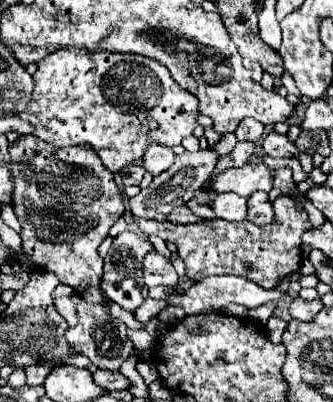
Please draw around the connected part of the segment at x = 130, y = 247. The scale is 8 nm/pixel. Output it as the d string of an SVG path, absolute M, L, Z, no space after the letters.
M123 231L119 233L115 239L113 239L113 245L109 249L109 253L105 255L105 265L103 265L103 275L101 275L101 283L99 287L103 289L103 293L107 293L107 299L119 303L123 309L127 311L133 311L135 307L139 307L143 303L143 297L141 297L141 287L143 287L143 257L153 251L155 247L149 243L149 239L141 237L141 235L135 235L131 231Z

